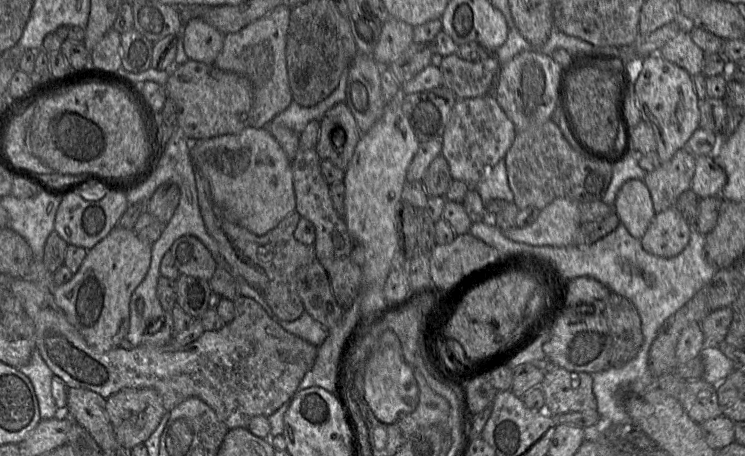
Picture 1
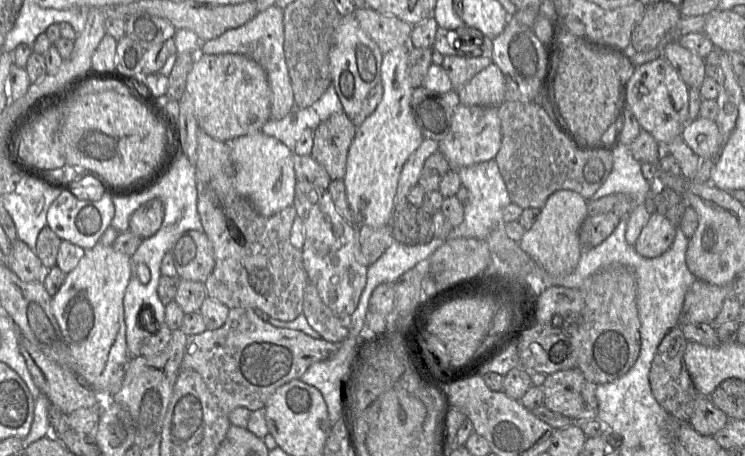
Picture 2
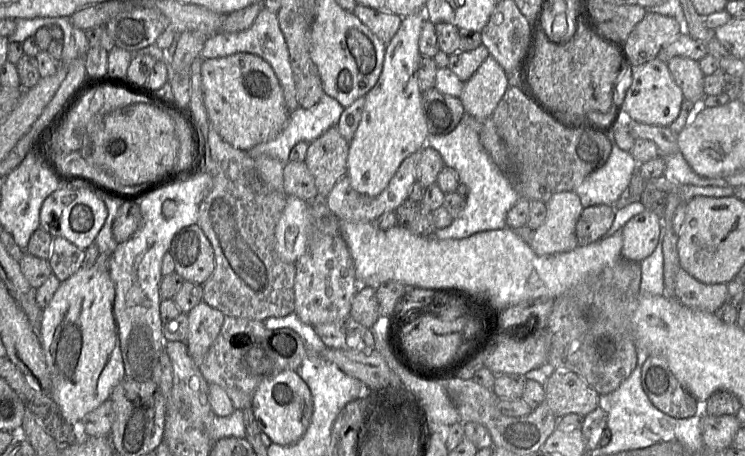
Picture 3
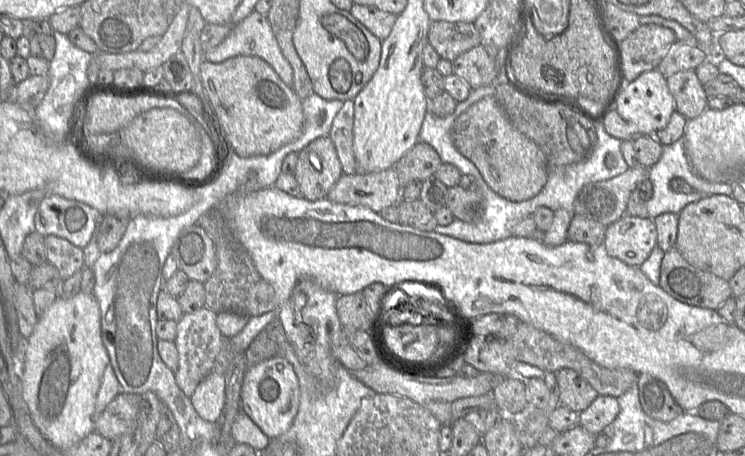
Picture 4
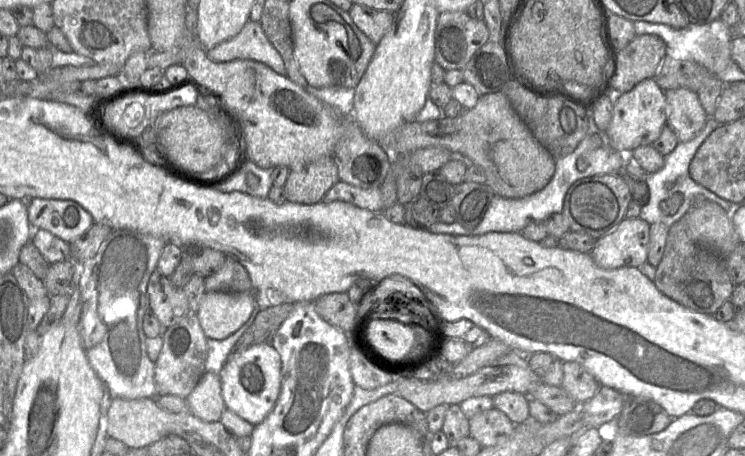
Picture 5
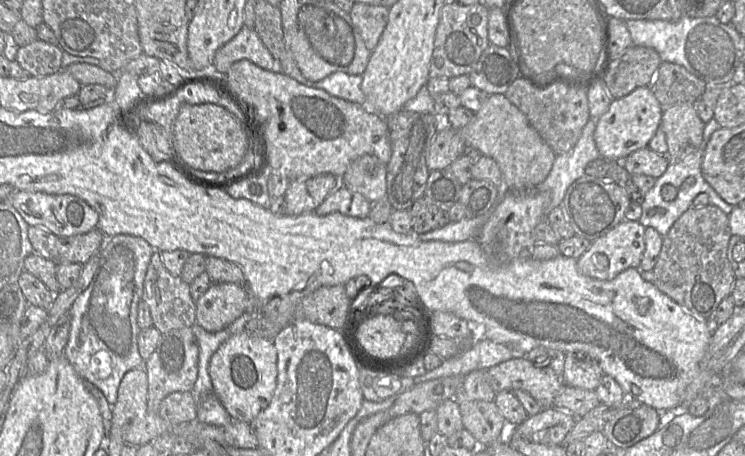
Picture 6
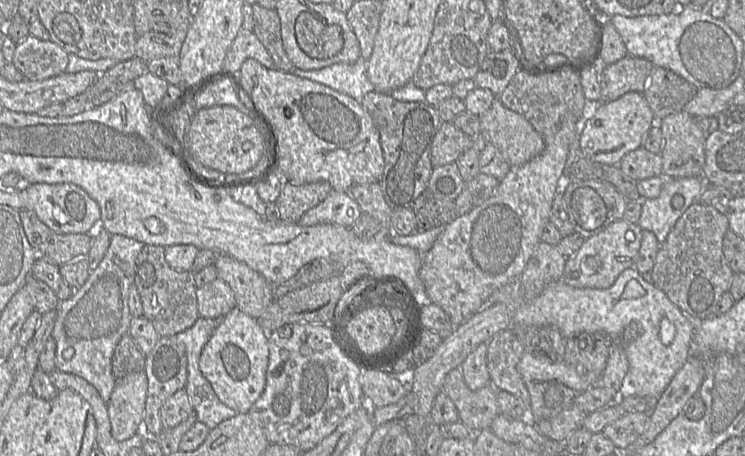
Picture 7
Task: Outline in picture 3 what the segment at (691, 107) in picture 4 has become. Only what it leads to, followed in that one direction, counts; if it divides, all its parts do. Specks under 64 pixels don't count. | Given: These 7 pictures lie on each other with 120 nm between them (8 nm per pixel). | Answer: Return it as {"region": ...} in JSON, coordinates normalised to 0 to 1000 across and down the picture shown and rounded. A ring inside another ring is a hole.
{"region":[[[907,123],[897,136],[897,151],[907,180],[914,193],[917,213],[930,224],[941,224],[946,213],[945,204],[945,169],[938,134],[921,125]]]}

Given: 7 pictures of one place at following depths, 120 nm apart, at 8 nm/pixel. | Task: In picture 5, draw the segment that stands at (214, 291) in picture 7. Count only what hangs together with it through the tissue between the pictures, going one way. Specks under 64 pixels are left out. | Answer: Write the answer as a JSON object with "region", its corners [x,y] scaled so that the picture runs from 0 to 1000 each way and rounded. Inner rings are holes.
{"region":[[[279,640],[263,691],[278,741],[299,746],[334,700],[342,673],[338,643]]]}

